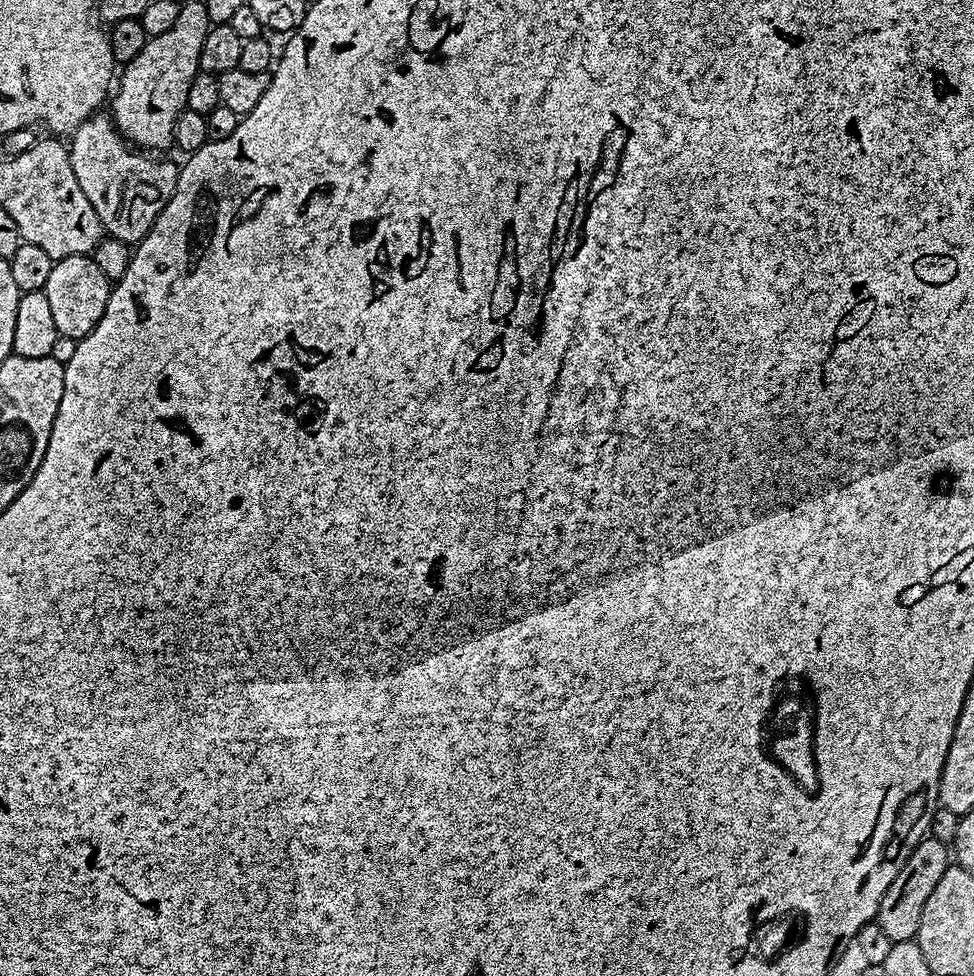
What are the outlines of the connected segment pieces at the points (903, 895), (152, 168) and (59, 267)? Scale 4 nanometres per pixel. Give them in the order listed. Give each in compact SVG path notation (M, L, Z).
M925 838L914 846L910 858L898 870L894 882L886 886L886 894L882 894L882 902L876 911L875 923L886 930L886 938L893 942L898 940L915 940L918 934L918 926L922 922L922 909L926 907L926 898L934 891L934 886L938 886L942 874L950 866L950 848L949 845L938 842L931 838Z
M93 114L79 124L75 132L71 133L70 147L68 148L68 157L70 166L74 166L74 178L78 178L78 186L82 186L82 194L90 198L98 218L102 222L105 233L129 246L139 244L142 238L154 226L158 214L167 206L170 194L174 194L174 186L178 182L180 173L177 161L159 160L159 155L149 154L128 143L123 136L116 130L116 124L113 122L111 115Z
M91 255L71 256L62 258L53 263L50 270L50 278L46 278L44 293L50 302L50 310L54 317L54 326L59 330L61 336L78 341L102 318L106 310L110 282L102 270L98 270L98 262L94 262Z

